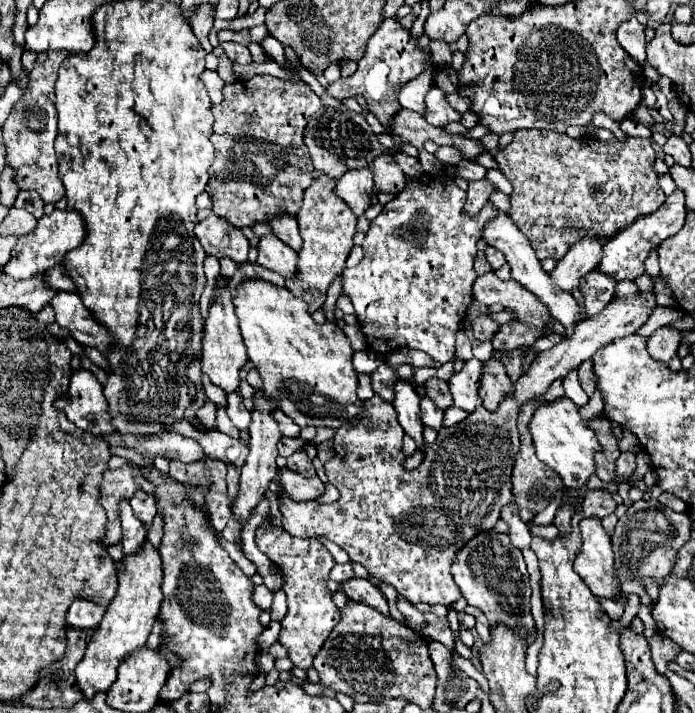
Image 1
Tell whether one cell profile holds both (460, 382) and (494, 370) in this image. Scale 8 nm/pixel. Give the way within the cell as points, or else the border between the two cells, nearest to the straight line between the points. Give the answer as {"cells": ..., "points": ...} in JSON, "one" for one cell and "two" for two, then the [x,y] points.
{"cells":"two","points":[[482,406],[482,399],[481,397],[479,397],[478,390],[479,381],[482,375],[483,363]]}

